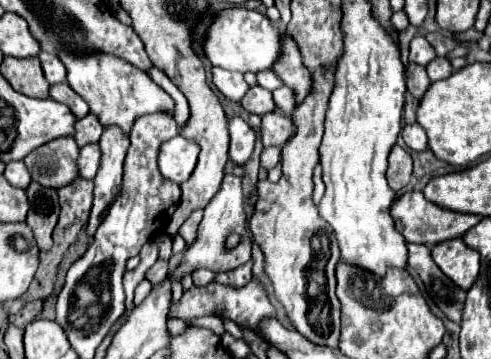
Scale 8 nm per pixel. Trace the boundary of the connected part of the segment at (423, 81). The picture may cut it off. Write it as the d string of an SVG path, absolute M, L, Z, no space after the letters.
M408 64L406 68L406 88L408 92L414 96L414 98L422 98L424 92L428 90L430 86L430 78L424 70L424 66L418 66L418 64Z

